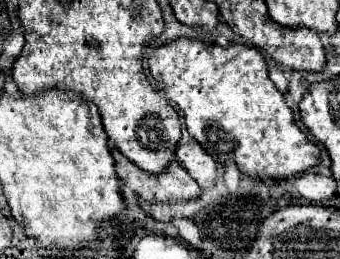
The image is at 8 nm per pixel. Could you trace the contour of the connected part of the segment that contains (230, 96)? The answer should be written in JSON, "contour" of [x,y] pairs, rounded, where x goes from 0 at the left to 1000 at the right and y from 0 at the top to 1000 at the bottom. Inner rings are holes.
{"contour":[[[518,147],[512,162],[494,162],[447,201],[435,270],[447,301],[471,309],[471,347],[482,371],[541,432],[541,471],[565,533],[641,625],[641,641],[659,649],[688,633],[741,695],[829,695],[941,633],[941,571],[912,548],[865,479],[859,425],[841,409],[835,371],[788,301],[776,216],[741,170],[624,170],[565,147]]]}

